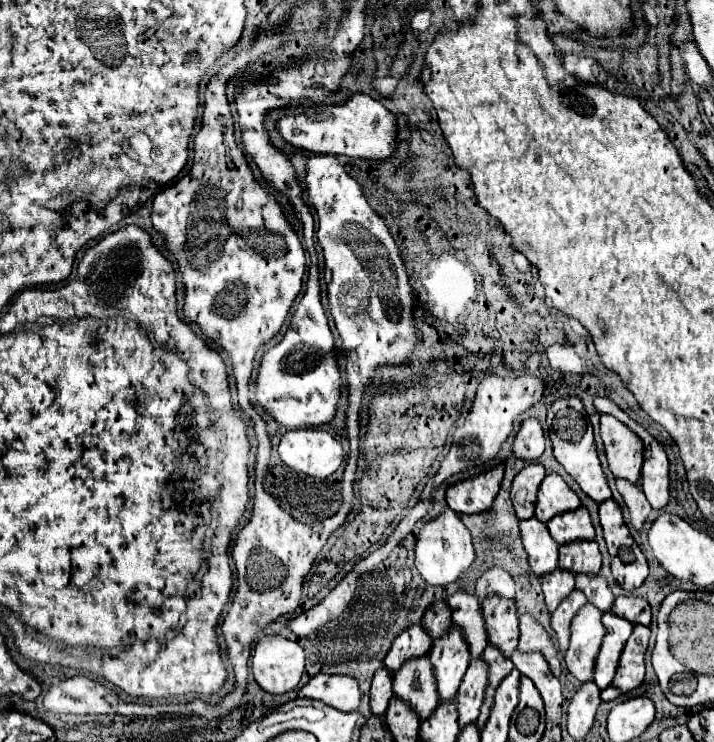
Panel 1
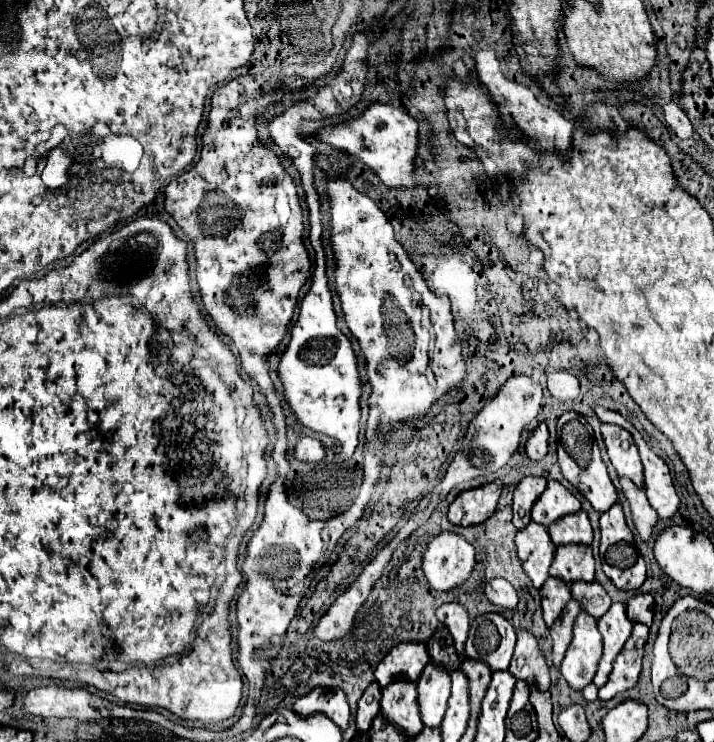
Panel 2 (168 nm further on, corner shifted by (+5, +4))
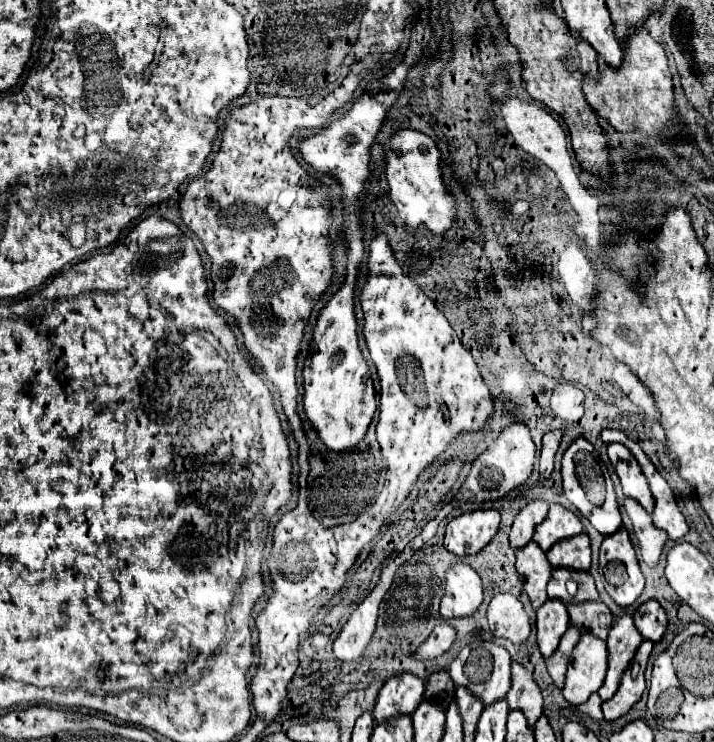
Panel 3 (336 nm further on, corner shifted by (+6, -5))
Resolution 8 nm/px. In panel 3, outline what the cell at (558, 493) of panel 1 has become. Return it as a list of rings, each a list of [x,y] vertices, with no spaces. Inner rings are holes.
[[[551,505],[547,519],[537,527],[537,533],[533,535],[533,541],[547,553],[555,543],[581,535],[583,525],[575,513],[561,505]]]

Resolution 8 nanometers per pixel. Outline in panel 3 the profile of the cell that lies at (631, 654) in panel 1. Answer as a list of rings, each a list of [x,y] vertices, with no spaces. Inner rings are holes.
[[[643,641],[631,667],[625,671],[623,679],[621,679],[621,687],[615,693],[613,699],[603,703],[603,713],[607,721],[615,721],[623,715],[629,713],[629,709],[641,699],[643,691],[645,691],[645,667],[647,667],[647,659],[651,655],[653,643],[651,641]]]

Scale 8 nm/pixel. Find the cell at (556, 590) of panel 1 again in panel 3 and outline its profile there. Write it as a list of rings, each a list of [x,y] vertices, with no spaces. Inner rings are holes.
[[[547,601],[541,609],[537,609],[537,643],[545,659],[555,653],[567,627],[569,613],[561,601]]]

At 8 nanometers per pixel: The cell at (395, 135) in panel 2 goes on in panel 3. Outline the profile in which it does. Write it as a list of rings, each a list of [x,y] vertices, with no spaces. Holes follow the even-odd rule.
[[[405,129],[391,137],[387,147],[387,181],[391,187],[391,201],[395,203],[401,219],[409,227],[425,225],[429,231],[441,235],[457,223],[455,199],[449,193],[441,173],[441,153],[435,141],[419,131]]]

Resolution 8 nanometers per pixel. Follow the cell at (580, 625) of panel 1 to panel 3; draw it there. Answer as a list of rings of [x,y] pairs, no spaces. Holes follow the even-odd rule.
[[[591,633],[581,635],[563,687],[563,697],[569,705],[581,705],[591,693],[599,691],[607,673],[607,657],[609,651],[605,641],[597,641]]]

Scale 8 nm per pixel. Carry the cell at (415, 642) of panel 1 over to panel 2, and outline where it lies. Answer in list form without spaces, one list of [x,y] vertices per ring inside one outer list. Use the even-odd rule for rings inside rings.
[[[400,642],[376,664],[374,676],[382,688],[390,684],[390,680],[418,680],[428,662],[430,656],[424,642]]]

